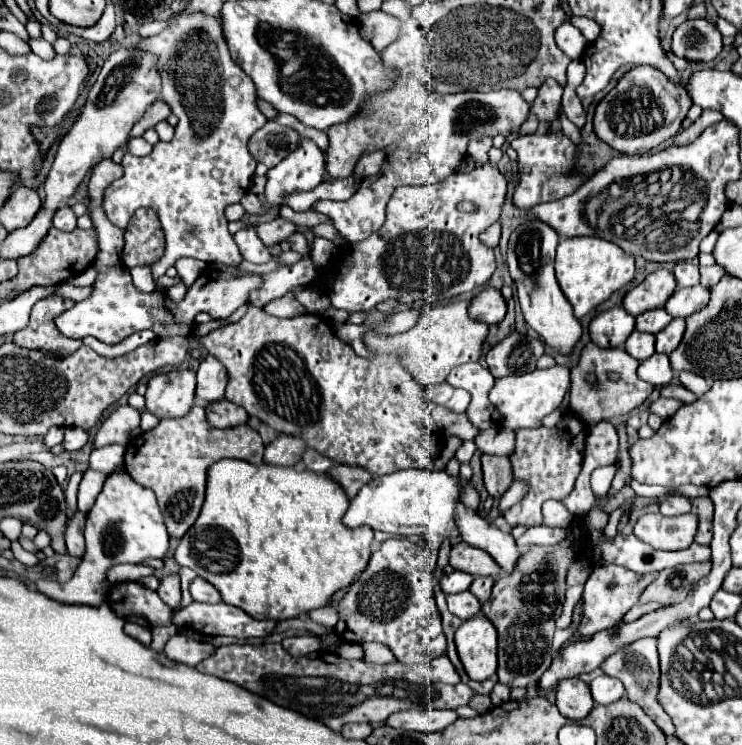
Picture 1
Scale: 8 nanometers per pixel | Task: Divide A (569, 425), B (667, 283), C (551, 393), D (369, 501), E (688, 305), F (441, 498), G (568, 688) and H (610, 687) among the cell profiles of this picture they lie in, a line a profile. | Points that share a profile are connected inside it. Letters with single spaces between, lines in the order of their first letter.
A
B
C
D F
E
G
H

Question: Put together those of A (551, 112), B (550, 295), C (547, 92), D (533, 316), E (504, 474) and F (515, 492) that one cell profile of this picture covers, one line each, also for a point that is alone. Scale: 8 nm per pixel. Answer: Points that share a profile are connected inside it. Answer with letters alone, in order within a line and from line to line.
A C
B D
E
F

